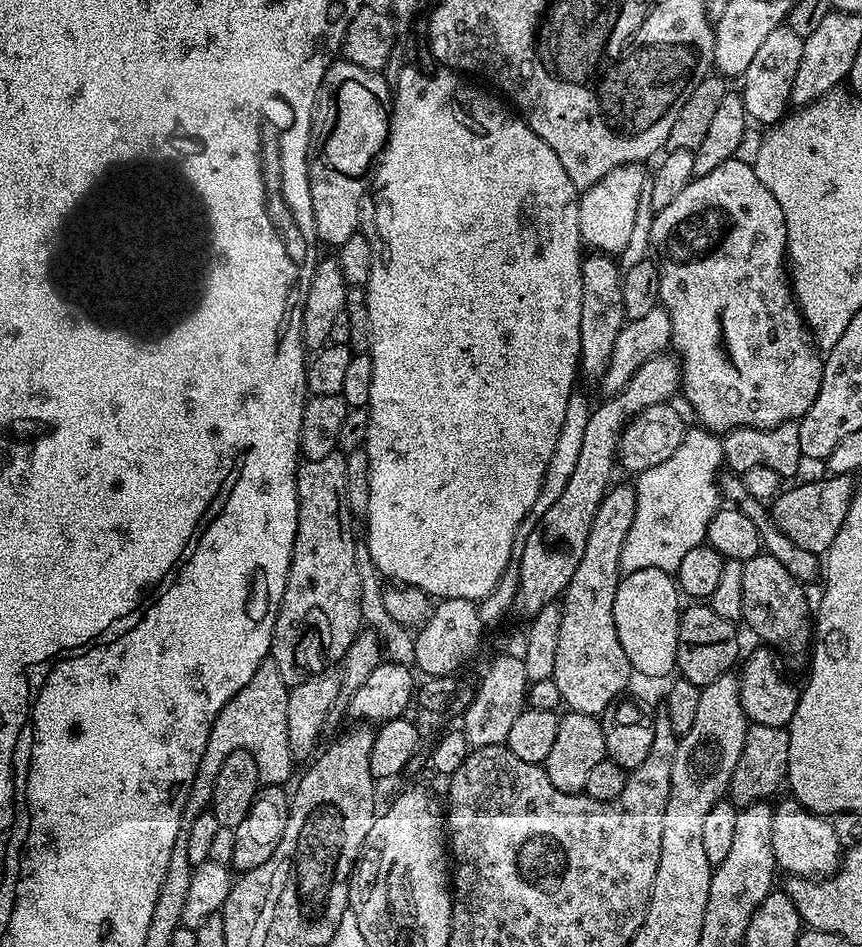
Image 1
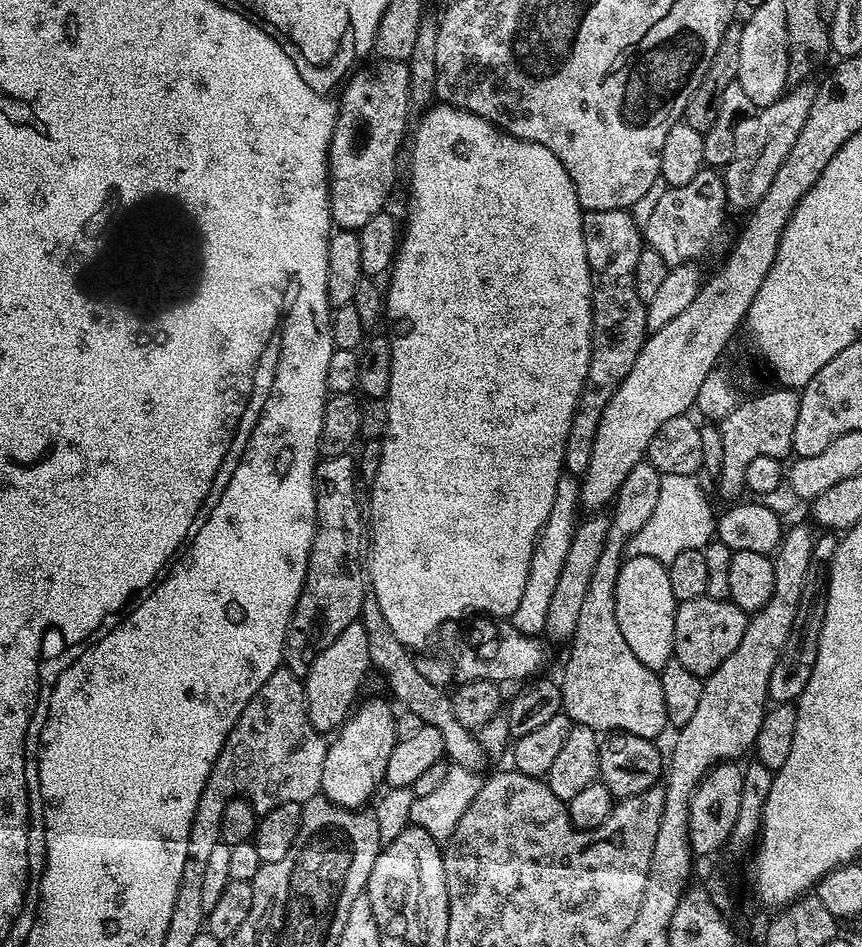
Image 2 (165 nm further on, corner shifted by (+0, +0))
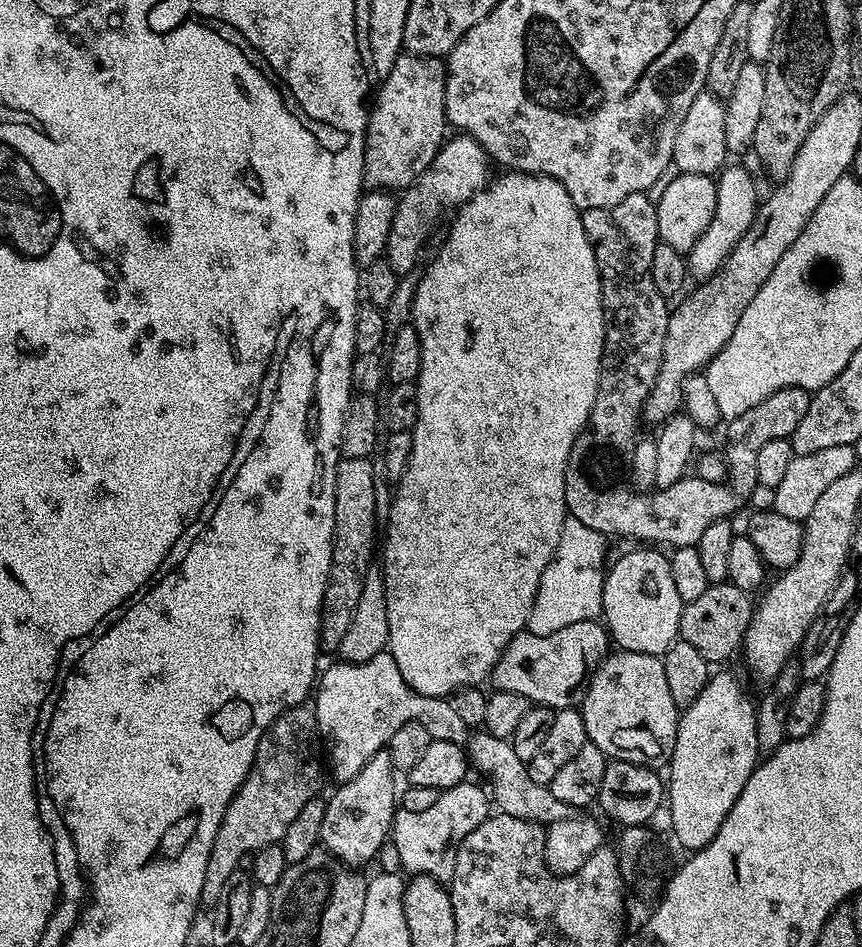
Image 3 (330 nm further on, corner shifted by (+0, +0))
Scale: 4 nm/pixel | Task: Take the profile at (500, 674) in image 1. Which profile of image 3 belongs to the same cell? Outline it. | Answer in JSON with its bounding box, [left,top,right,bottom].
[390,780,492,882]

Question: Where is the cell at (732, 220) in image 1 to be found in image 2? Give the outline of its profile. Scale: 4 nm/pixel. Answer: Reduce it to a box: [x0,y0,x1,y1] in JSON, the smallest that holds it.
[642,170,729,266]

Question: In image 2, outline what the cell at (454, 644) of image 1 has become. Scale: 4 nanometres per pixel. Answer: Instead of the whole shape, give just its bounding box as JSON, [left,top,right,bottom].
[455,618,548,682]

